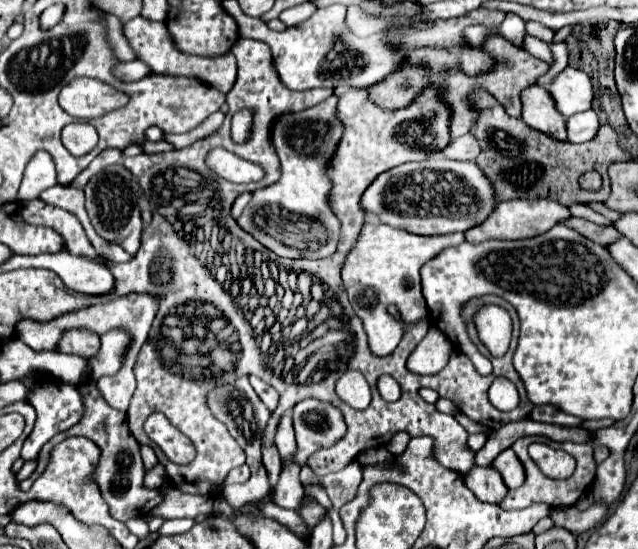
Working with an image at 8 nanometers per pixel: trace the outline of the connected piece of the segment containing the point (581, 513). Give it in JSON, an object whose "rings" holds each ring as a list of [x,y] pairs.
{"rings":[[[593,502],[587,510],[577,510],[573,506],[569,508],[557,508],[551,512],[551,520],[557,526],[567,528],[569,532],[585,532],[595,528],[609,512],[609,506],[603,502]]]}

